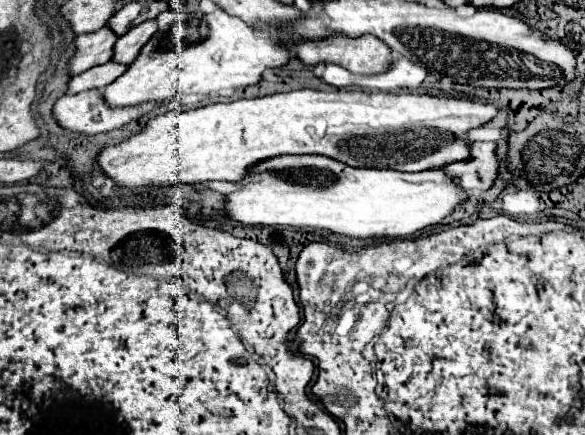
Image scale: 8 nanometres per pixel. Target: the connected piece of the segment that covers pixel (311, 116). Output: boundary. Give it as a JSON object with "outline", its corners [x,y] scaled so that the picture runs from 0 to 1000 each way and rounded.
{"outline":[[[504,207],[504,211],[491,211],[491,216],[467,216],[467,221],[453,221],[453,225],[436,225],[436,230],[402,230],[402,234],[388,234],[388,239],[357,239],[350,248],[337,248],[337,253],[299,253],[299,257],[285,257],[279,267],[268,267],[262,276],[251,280],[248,299],[241,299],[241,308],[203,326],[197,336],[179,340],[166,372],[176,386],[176,395],[203,428],[217,428],[217,432],[238,432],[238,428],[289,428],[289,423],[306,423],[306,418],[357,418],[357,414],[391,414],[391,418],[409,418],[415,414],[415,400],[422,400],[422,382],[436,382],[436,372],[450,372],[456,363],[470,363],[470,359],[484,359],[484,354],[549,354],[569,368],[579,368],[593,382],[607,382],[607,386],[668,386],[668,391],[682,391],[682,395],[716,395],[716,391],[744,391],[744,386],[757,386],[771,372],[788,372],[795,368],[805,349],[802,349],[802,303],[822,285],[839,280],[850,267],[850,244],[843,239],[829,239],[819,230],[802,230],[802,225],[764,225],[764,221],[737,221],[737,216],[665,216],[665,211],[621,211],[621,207],[576,207],[576,211],[545,211],[545,207]]]}

